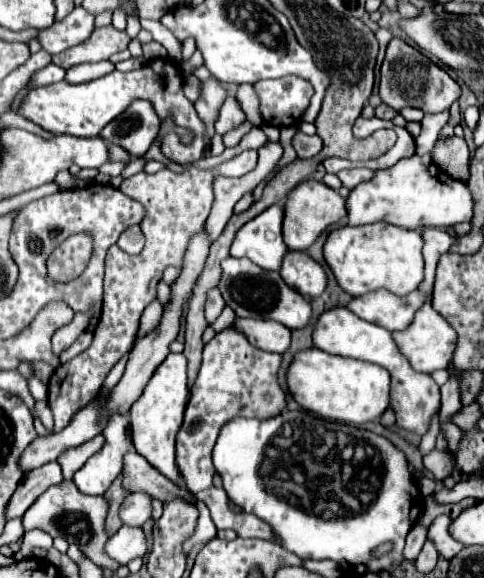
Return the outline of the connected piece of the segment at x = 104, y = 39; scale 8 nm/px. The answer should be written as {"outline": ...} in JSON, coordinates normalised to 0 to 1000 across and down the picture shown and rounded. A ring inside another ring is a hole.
{"outline":[[[233,43],[205,47],[180,71],[122,92],[122,116],[143,119],[163,109],[225,102],[233,92],[262,85],[267,71],[271,64],[258,54],[242,54]]]}

